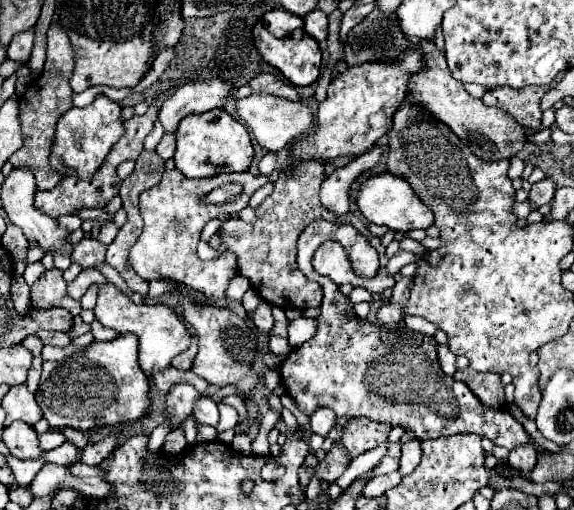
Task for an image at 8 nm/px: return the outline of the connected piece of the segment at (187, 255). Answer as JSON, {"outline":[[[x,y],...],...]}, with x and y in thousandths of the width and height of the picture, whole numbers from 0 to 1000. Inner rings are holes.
{"outline":[[[289,333],[282,345],[282,357],[268,369],[258,369],[244,380],[244,424],[251,431],[251,451],[240,467],[240,475],[226,490],[226,522],[247,541],[254,553],[261,549],[300,549],[314,553],[341,573],[352,573],[366,584],[387,584],[390,569],[397,561],[397,549],[411,537],[411,498],[390,494],[380,510],[348,510],[341,498],[341,482],[348,475],[352,447],[376,427],[383,416],[415,420],[422,408],[432,404],[436,384],[467,357],[467,345],[439,345],[436,337],[425,341],[380,341],[369,349],[352,353],[331,353],[317,337]],[[411,357],[422,365],[422,380],[404,388],[394,400],[366,400],[355,404],[345,396],[352,380],[362,380],[373,369],[383,369],[390,361]]]}

